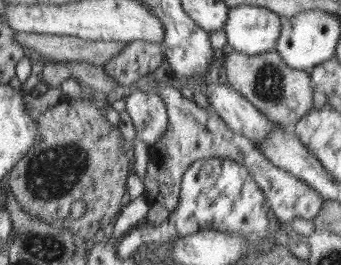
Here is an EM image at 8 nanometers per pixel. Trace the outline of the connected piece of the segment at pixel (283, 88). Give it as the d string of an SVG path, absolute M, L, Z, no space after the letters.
M276 49L258 55L229 51L225 62L227 85L255 105L270 121L280 123L282 127L294 126L312 109L310 71L290 67Z

